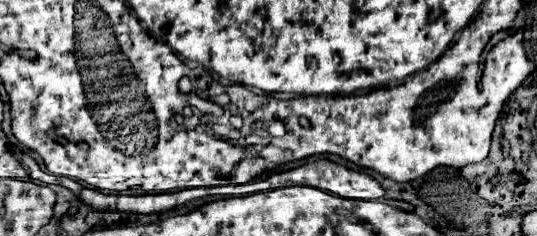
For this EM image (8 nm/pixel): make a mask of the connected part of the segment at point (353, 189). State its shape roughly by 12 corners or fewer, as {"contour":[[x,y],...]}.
{"contour":[[325,158],[241,186],[241,196],[313,186],[349,200],[385,190],[359,170]]}

